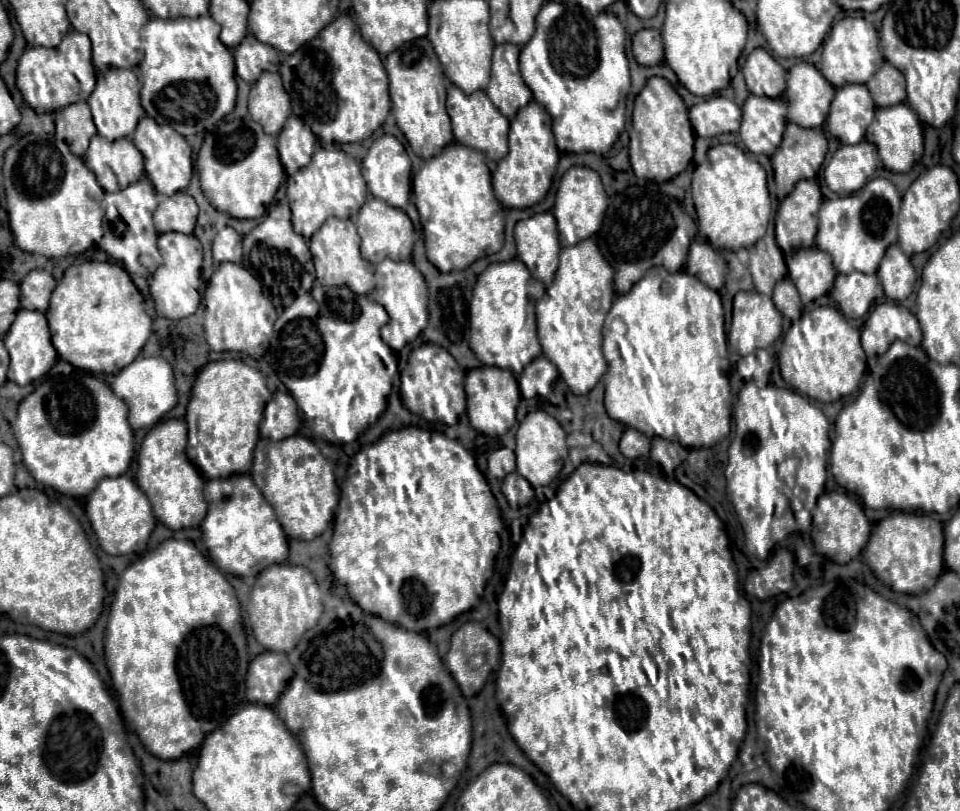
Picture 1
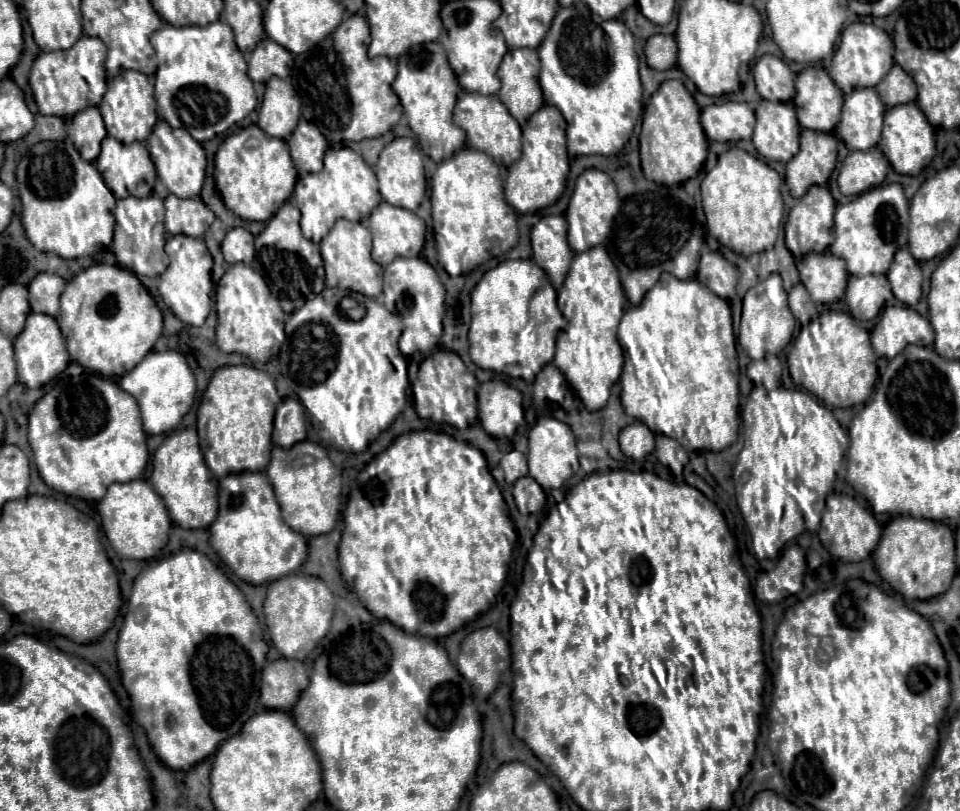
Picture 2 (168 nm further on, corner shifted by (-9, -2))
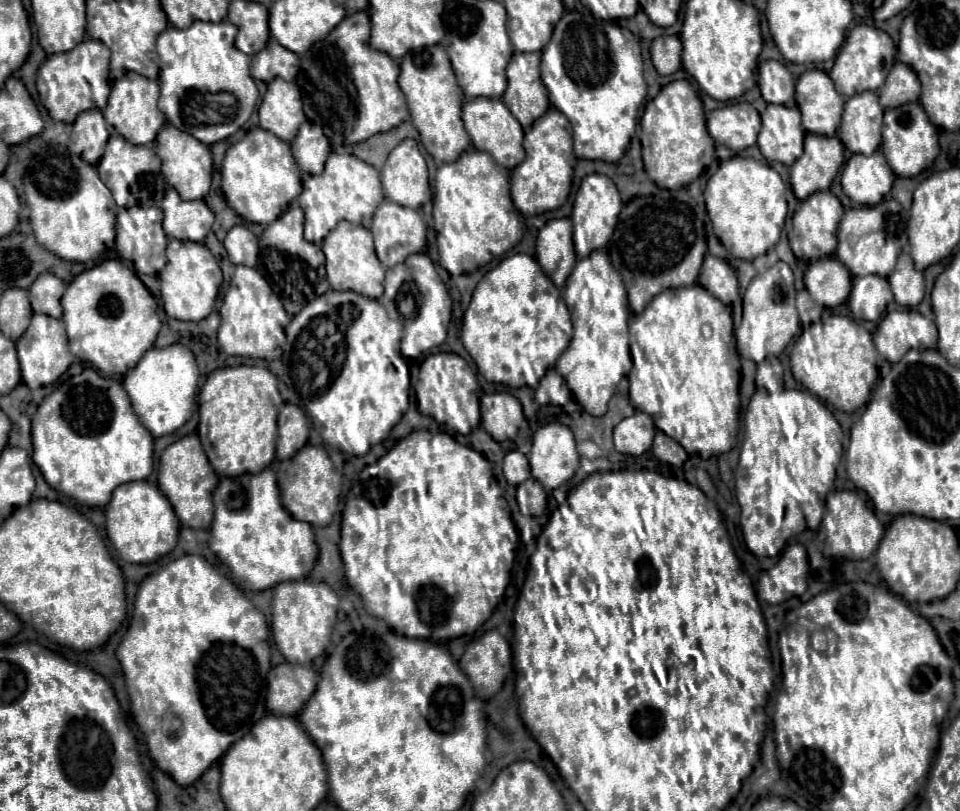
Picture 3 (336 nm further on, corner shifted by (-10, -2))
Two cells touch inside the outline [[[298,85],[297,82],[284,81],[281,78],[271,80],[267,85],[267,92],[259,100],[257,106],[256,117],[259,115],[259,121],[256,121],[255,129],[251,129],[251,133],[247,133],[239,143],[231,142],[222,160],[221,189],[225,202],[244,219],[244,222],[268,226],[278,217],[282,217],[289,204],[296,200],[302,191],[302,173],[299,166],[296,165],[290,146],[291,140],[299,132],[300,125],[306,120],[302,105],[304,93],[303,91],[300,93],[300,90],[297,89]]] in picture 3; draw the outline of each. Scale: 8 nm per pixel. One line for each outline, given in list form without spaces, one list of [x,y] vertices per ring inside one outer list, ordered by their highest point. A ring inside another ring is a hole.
[[[275,78],[267,85],[267,92],[259,100],[256,117],[259,115],[259,121],[256,125],[268,132],[273,133],[279,140],[290,143],[299,132],[300,125],[306,120],[303,112],[302,97],[303,91],[297,89],[299,83],[284,81],[281,78]]]
[[[254,125],[239,143],[231,142],[222,160],[221,189],[225,202],[244,222],[268,226],[282,217],[289,204],[302,191],[302,173],[292,156],[290,143],[279,140],[273,133]]]

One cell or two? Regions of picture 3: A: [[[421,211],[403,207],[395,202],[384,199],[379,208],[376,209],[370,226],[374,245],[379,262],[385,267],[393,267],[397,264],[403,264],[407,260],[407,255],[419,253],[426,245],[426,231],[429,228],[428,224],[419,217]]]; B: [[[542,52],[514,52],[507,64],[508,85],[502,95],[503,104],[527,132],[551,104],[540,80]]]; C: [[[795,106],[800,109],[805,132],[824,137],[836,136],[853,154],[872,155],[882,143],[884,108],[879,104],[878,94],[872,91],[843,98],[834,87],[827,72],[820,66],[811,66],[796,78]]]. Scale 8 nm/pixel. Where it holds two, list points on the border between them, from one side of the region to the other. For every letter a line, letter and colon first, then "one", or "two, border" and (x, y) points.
A: one
B: one
C: two, border (847, 99), (843, 105), (836, 135)

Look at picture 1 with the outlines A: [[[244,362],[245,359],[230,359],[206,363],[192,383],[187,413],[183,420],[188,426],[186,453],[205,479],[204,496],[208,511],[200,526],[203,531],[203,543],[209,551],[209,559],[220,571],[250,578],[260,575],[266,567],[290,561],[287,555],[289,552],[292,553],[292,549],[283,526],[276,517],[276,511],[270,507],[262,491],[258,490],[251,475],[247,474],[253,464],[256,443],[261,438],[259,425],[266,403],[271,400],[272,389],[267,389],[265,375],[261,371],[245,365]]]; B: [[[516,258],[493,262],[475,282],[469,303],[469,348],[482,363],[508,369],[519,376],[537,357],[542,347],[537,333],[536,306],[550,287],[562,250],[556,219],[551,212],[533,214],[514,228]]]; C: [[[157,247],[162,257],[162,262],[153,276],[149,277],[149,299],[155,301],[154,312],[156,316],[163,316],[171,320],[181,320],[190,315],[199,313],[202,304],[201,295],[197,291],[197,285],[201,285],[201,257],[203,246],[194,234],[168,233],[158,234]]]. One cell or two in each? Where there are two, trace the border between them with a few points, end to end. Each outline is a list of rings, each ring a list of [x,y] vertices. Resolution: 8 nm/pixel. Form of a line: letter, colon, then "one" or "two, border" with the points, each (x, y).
A: two, border (246, 473), (225, 477), (205, 479)
B: two, border (517, 256), (531, 273), (545, 288)
C: one

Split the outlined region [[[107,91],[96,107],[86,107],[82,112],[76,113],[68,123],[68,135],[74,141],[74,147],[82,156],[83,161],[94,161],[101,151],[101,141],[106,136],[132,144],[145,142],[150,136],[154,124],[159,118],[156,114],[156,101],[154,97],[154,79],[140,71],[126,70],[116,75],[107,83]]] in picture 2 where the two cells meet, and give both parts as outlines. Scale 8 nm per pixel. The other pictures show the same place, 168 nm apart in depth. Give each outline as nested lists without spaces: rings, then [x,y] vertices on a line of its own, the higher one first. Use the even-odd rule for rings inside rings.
[[[126,70],[112,78],[107,87],[108,90],[97,106],[104,119],[107,136],[126,144],[144,143],[159,120],[156,114],[154,79],[140,71]]]
[[[86,107],[76,113],[68,123],[68,135],[83,161],[94,161],[101,151],[101,141],[107,136],[104,119],[99,109]]]

